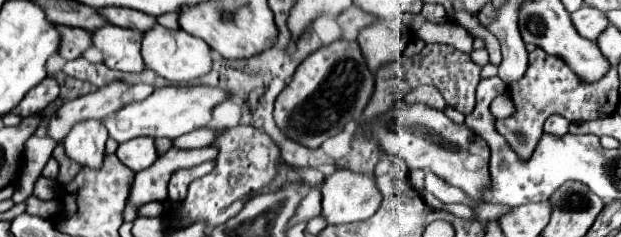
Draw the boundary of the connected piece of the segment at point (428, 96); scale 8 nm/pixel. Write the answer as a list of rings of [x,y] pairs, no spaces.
[[[417,87],[405,97],[405,101],[409,101],[409,103],[425,103],[425,105],[437,109],[437,111],[445,111],[445,107],[447,107],[441,93],[435,87]]]

